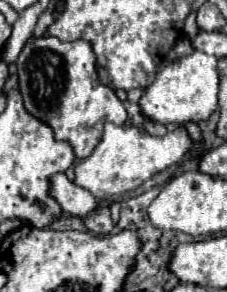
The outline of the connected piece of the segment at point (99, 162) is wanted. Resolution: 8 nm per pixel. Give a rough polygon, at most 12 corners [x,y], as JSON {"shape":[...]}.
{"shape":[[107,123],[75,185],[97,199],[143,187],[179,163],[185,125],[163,137]]}

